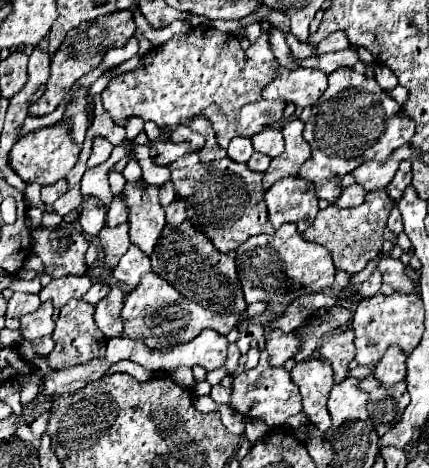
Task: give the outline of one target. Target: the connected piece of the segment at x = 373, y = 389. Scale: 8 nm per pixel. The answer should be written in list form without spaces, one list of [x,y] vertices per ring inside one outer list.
[[[370,374],[360,380],[360,388],[368,392],[368,414],[378,436],[386,434],[390,428],[394,428],[400,422],[410,402],[406,382],[400,382],[384,390],[384,386],[380,386],[380,382],[376,382],[376,378],[372,378]]]

